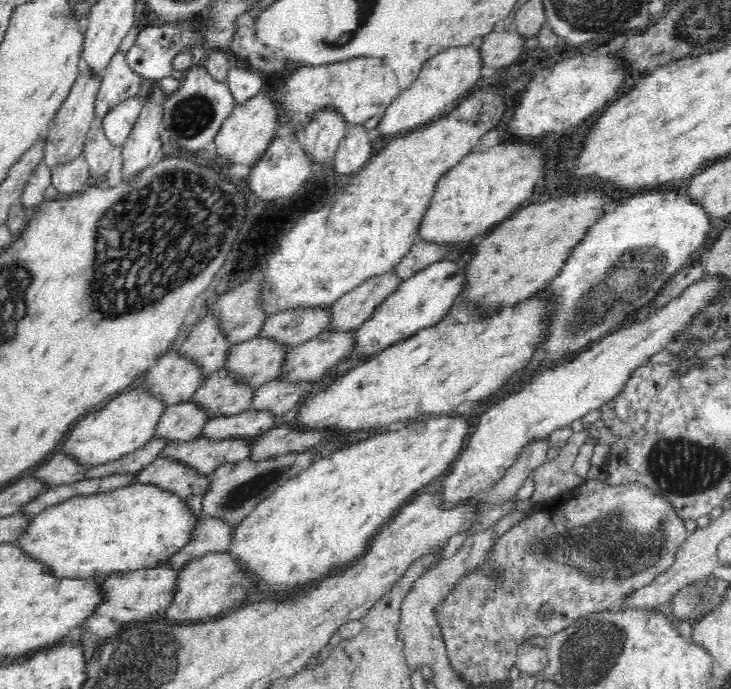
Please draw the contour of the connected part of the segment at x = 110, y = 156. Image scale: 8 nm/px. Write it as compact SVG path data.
M93 125L89 129L81 156L88 163L90 172L102 178L110 170L114 158L120 155L121 149L112 144L102 126Z

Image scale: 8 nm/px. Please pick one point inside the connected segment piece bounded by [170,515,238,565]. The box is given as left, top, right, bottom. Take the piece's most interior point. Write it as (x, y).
(213, 534)

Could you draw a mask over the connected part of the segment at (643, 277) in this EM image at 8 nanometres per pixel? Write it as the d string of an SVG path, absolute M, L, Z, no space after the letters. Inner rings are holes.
M676 186L666 190L642 189L636 196L608 210L588 230L580 244L572 250L562 272L548 286L551 290L558 291L562 297L562 306L559 316L555 318L551 337L543 346L548 361L558 359L569 351L578 352L590 342L619 327L627 314L648 305L672 275L683 267L690 266L691 261L706 249L706 240L714 218L700 200L694 199L687 190L686 193L680 194L680 189Z

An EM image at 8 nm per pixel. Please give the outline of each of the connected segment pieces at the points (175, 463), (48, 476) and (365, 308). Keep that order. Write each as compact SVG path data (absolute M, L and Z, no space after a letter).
M162 454L139 472L137 482L159 483L168 490L174 490L182 498L192 495L202 498L212 486L212 477L213 472L200 472L176 457Z
M62 450L31 475L42 478L52 485L61 485L84 479L92 467L92 463L84 463L79 456Z
M395 268L367 278L333 303L333 323L329 329L334 326L340 330L361 327L374 316L380 304L399 289L403 280L403 275Z

